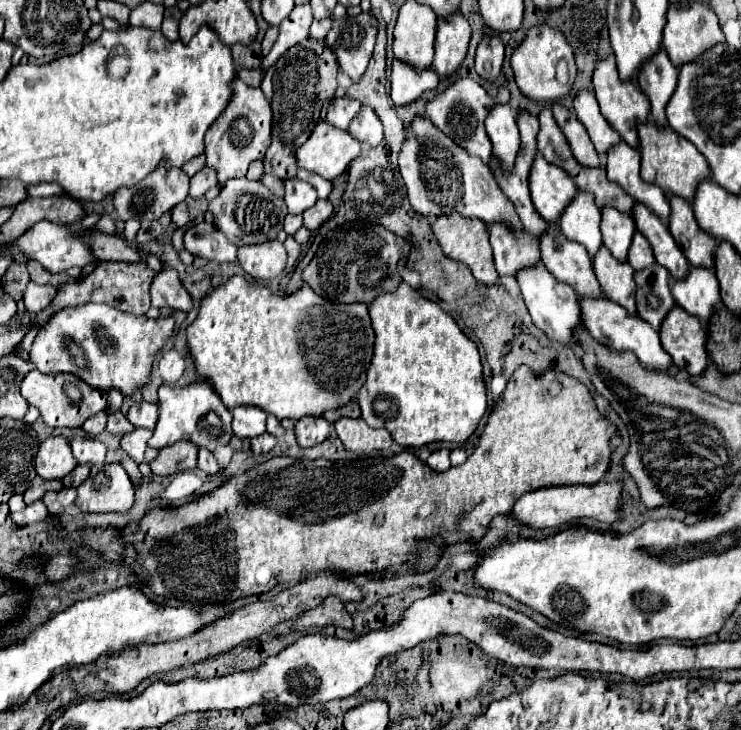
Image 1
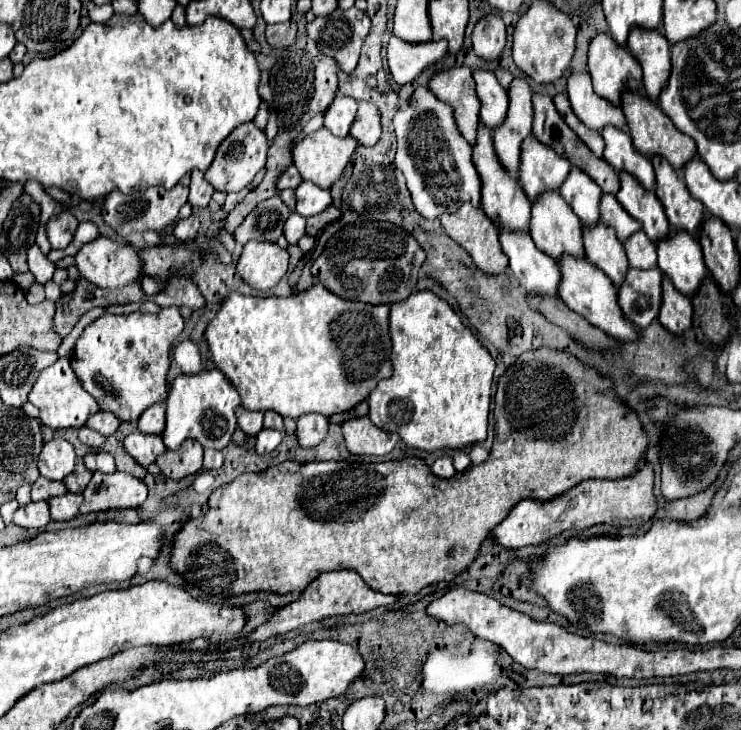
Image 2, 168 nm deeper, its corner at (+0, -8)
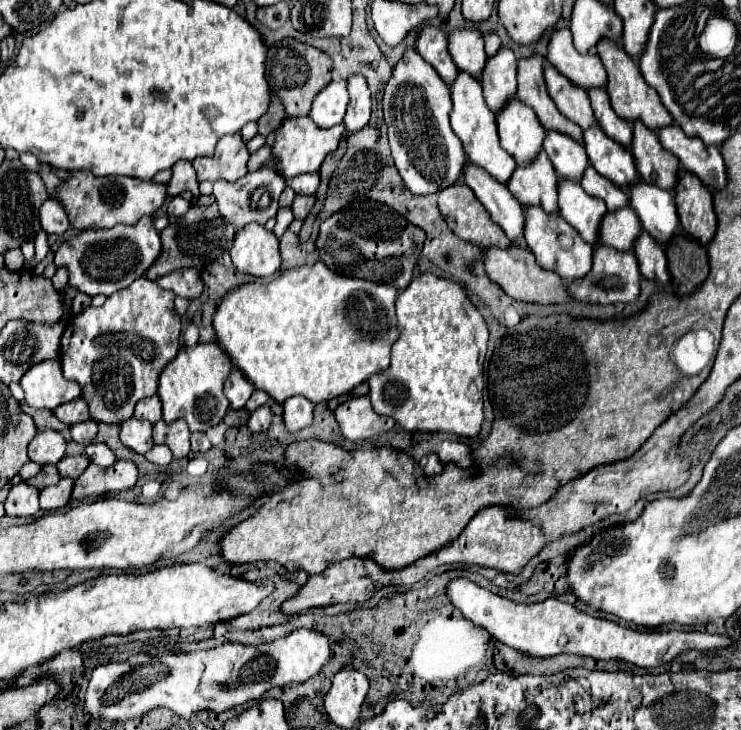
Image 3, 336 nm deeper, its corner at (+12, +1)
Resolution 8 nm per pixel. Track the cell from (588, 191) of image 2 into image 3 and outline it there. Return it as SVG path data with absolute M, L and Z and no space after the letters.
M558 130L546 132L544 150L546 150L548 158L552 160L556 174L572 178L572 180L580 180L586 166L590 164L586 148L572 136L562 134Z

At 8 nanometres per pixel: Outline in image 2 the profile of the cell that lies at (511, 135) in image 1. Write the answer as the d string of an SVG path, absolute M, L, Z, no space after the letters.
M474 71L476 79L476 93L482 103L480 119L486 129L496 131L508 113L508 95L496 81L496 75L492 71Z

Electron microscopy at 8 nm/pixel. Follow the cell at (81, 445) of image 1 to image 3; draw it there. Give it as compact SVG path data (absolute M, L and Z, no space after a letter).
M90 442L88 446L86 446L86 456L90 458L90 462L92 464L96 464L96 466L112 466L114 462L116 462L116 456L114 456L114 452L106 446L106 444L102 444L102 442Z

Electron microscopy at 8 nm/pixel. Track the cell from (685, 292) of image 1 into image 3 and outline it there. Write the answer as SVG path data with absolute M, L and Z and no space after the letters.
M644 180L632 184L632 188L628 190L630 190L630 206L636 210L642 228L650 232L656 242L666 244L678 230L674 194Z

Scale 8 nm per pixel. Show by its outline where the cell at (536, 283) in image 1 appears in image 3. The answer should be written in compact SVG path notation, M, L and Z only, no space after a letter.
M466 162L464 182L474 190L476 198L490 212L492 220L504 228L512 242L522 238L524 232L524 212L520 202L508 190L508 184L492 180L484 168L478 168L472 162Z

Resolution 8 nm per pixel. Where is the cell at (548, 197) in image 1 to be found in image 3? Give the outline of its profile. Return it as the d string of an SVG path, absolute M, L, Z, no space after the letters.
M514 96L502 106L496 120L500 146L514 156L516 164L530 164L542 150L546 132L540 126L534 110Z

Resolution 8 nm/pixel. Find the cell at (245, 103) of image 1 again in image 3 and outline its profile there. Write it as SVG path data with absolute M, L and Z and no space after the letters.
M236 134L224 136L224 140L220 140L220 144L216 146L216 154L212 158L196 158L192 166L196 170L198 182L204 180L236 182L248 172L246 162L248 162L246 142L240 138L240 134Z

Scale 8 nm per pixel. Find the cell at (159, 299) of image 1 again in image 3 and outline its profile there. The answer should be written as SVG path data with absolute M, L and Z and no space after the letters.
M180 268L176 272L170 272L168 276L162 276L158 280L158 284L162 288L172 290L176 296L184 296L184 298L190 298L190 300L198 298L204 290L200 270L196 270L196 268Z

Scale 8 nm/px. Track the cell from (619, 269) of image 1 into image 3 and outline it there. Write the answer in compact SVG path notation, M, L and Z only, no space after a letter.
M558 178L558 206L560 214L588 240L592 246L598 242L598 224L606 214L606 204L600 198L588 196L580 182Z

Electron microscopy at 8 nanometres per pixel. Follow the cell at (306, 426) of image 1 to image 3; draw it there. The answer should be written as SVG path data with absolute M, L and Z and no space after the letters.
M292 396L284 402L284 424L290 432L298 432L312 424L312 410L314 404L304 396Z

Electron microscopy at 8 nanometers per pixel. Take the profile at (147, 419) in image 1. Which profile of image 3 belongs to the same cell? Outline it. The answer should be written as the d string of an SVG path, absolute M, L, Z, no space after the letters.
M154 394L150 398L144 398L140 400L140 404L136 404L136 412L134 412L134 418L138 420L148 420L148 422L158 422L162 418L162 404L160 404L160 398Z

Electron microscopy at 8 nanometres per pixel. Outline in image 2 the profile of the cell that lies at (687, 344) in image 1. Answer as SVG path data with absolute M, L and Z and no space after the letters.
M666 277L658 321L664 329L668 329L676 337L684 337L684 333L692 327L692 301L682 293L676 293L674 285L670 285Z

